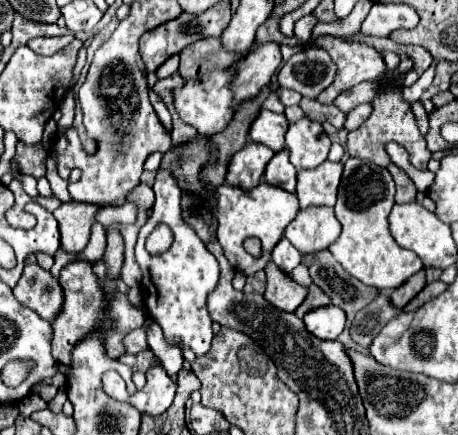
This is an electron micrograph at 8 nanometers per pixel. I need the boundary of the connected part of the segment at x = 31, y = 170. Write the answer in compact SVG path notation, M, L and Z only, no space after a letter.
M18 142L14 160L18 162L18 168L22 174L30 174L34 178L40 178L46 174L46 150L42 148L42 144L26 146Z

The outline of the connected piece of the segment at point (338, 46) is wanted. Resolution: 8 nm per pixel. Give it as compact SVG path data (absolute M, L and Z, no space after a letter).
M318 38L318 44L328 50L332 60L338 66L334 82L318 96L318 102L332 104L334 98L360 82L376 80L386 72L386 64L382 54L378 54L374 48L360 44L360 42L344 42L340 38Z

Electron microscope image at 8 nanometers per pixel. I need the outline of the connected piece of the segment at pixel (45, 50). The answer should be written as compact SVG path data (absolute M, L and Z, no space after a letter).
M66 34L60 38L34 38L28 42L28 46L40 56L52 56L52 54L60 52L64 46L68 46L72 40L74 40L72 34Z

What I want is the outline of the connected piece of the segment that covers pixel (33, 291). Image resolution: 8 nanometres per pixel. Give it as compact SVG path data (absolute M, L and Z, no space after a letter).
M26 264L22 278L14 286L14 296L28 308L40 314L46 322L52 322L58 318L62 304L64 304L64 290L50 274L50 270L44 270L40 264Z

